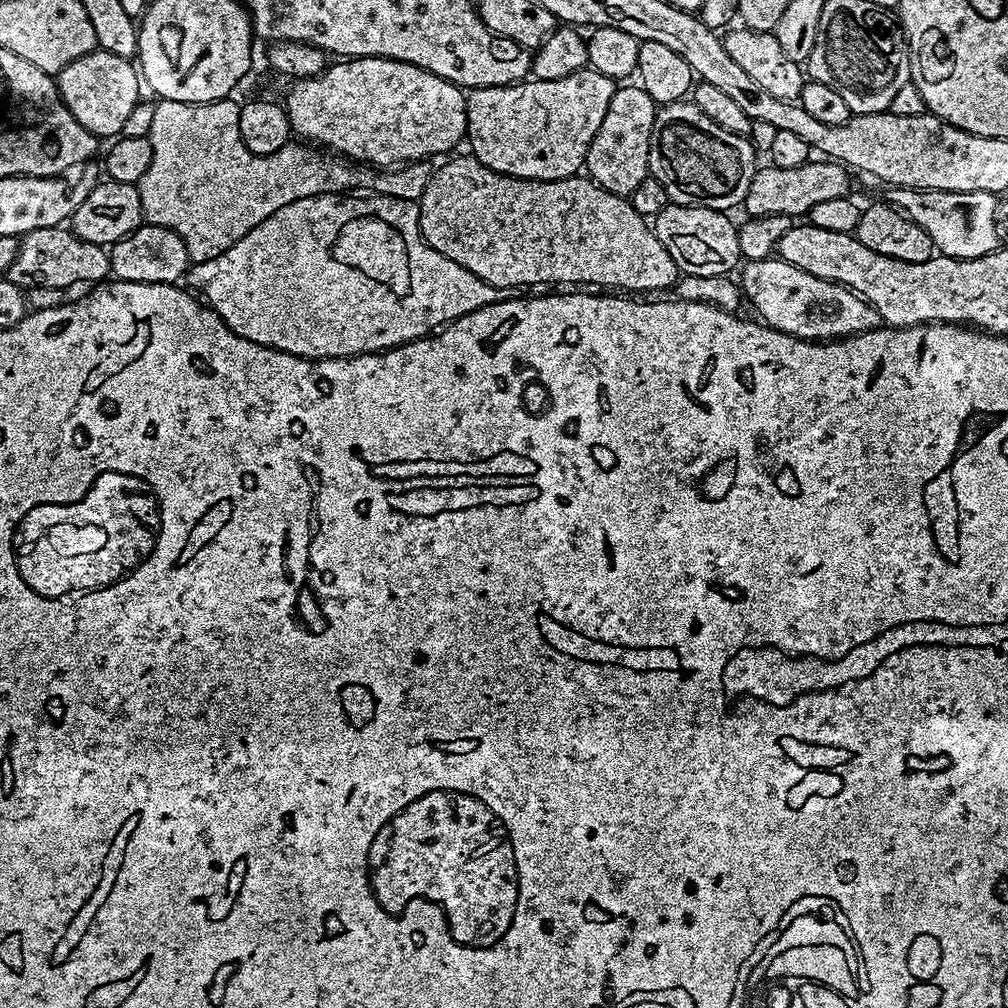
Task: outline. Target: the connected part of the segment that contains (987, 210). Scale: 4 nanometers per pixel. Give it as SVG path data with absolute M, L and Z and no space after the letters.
M901 188L887 189L887 203L899 208L915 224L922 226L930 234L933 249L939 255L969 260L996 251L1002 244L1002 233L996 226L997 193L986 190L962 190L951 192L941 188Z

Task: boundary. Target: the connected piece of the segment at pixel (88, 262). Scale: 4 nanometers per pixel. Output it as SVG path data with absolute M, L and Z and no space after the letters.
M71 227L38 228L19 237L20 249L10 262L6 279L25 290L38 286L69 288L74 282L103 282L110 276L110 256L101 245L72 233Z

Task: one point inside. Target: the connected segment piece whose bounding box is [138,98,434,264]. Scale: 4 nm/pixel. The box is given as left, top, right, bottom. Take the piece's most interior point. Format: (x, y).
(202, 183)

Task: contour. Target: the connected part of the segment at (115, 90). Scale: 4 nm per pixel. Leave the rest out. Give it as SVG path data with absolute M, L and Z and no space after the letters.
M99 50L87 52L82 58L66 65L55 77L55 82L57 88L60 89L60 96L63 98L64 104L70 110L70 114L74 114L74 118L78 118L80 125L93 132L97 138L119 137L126 118L129 117L134 106L142 100L142 94L140 94L142 76L137 65L132 60L118 58L118 54L110 54L109 52Z

